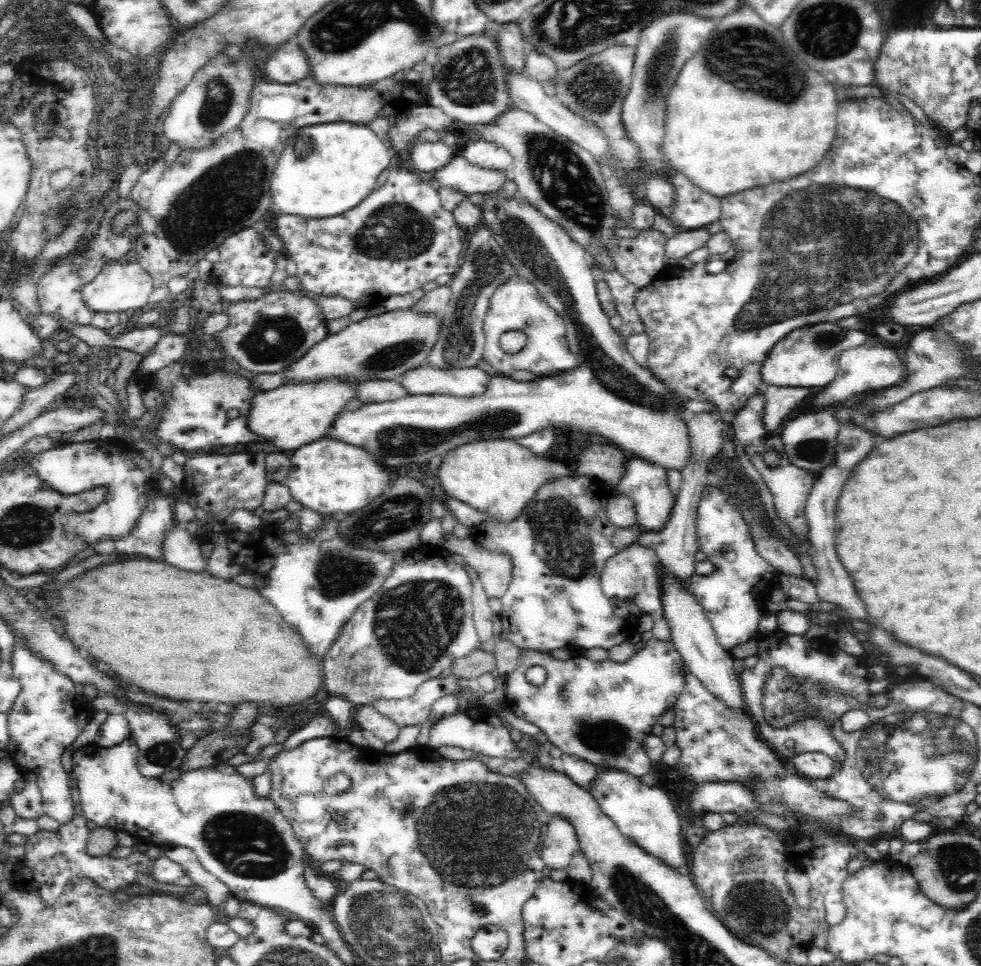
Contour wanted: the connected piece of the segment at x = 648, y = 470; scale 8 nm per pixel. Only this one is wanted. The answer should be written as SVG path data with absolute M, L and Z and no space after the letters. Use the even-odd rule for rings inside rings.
M627 458L623 466L623 476L619 482L609 487L611 496L624 495L634 503L634 512L638 526L644 532L660 530L668 520L675 496L667 483L667 471L660 466L638 458Z

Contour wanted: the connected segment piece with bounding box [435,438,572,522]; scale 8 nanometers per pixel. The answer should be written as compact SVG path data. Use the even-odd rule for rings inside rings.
M508 438L462 444L442 457L435 477L440 479L446 494L483 510L499 522L514 520L543 483L572 475L562 463L552 462L546 456L537 458L518 440Z

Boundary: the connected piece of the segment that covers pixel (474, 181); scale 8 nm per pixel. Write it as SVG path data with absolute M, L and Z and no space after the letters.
M458 153L442 168L421 176L436 190L438 187L446 187L466 195L484 196L487 196L487 193L495 194L510 177L509 171L488 170L474 166Z

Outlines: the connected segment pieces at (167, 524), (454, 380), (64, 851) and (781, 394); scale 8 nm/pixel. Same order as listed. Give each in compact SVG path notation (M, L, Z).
M148 486L145 505L142 506L143 513L139 516L138 522L134 530L130 532L129 537L115 540L117 552L142 554L142 556L150 556L150 558L162 558L164 556L164 541L170 529L176 525L172 514L172 498L167 498L163 494L154 498L152 492L154 492L154 488Z
M424 364L404 372L399 383L410 396L441 394L461 401L463 398L477 398L486 390L488 380L488 373L477 366L442 370Z
M76 815L69 823L60 825L56 831L38 831L35 835L27 836L26 854L20 865L30 870L32 878L21 882L21 886L24 890L34 891L48 906L53 906L59 900L66 890L66 883L76 877L90 879L99 888L112 892L125 890L132 883L136 883L140 873L153 877L151 866L155 860L151 860L146 853L134 851L128 857L117 859L108 855L88 855L86 842L90 830L86 822L83 816Z
M770 385L764 393L762 418L767 433L771 435L779 426L782 428L784 418L797 408L809 391L807 388L780 388Z

